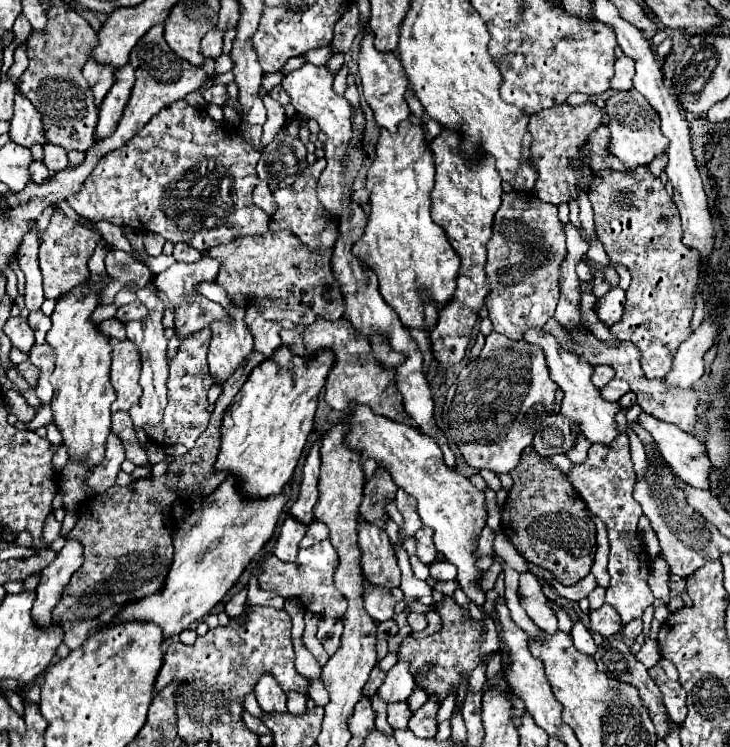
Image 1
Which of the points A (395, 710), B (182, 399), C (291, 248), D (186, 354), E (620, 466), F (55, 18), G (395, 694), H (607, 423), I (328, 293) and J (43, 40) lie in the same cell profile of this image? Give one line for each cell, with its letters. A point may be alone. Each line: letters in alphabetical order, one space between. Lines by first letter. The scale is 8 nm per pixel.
A
B D
C I
E
F J
G
H

